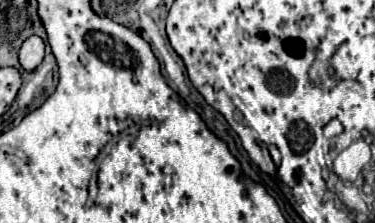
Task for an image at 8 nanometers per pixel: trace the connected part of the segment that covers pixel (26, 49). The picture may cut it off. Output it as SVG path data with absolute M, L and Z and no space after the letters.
M28 36L18 52L20 66L24 70L34 70L44 60L44 40L40 36Z

